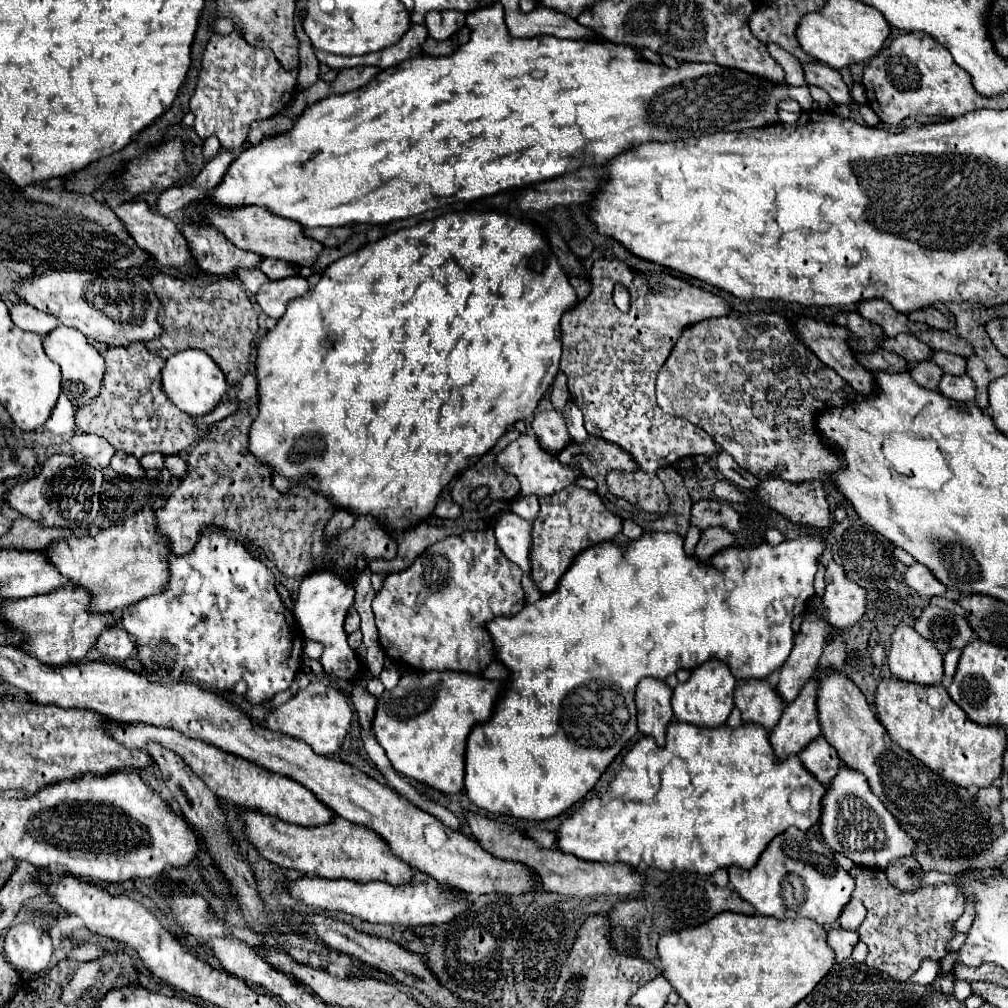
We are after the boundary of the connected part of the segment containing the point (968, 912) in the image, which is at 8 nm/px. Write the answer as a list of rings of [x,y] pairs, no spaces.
[[[966,904],[964,914],[960,916],[960,920],[958,920],[956,926],[954,926],[954,932],[956,932],[956,934],[968,932],[968,928],[972,926],[972,920],[974,920],[974,906],[972,906],[972,904]]]

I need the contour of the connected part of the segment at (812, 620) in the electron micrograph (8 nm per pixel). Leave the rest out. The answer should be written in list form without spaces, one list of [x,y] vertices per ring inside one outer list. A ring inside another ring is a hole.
[[[808,614],[804,618],[800,632],[794,638],[794,648],[780,668],[780,680],[776,684],[776,692],[784,704],[792,704],[802,686],[814,676],[822,648],[830,634],[832,628],[816,614]]]

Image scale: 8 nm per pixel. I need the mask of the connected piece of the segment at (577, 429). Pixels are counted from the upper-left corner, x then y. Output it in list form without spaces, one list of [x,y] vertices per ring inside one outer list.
[[[568,402],[562,414],[564,414],[566,426],[568,426],[568,432],[570,432],[570,440],[572,442],[584,442],[588,438],[588,432],[584,430],[584,420],[582,420],[580,408],[574,406],[572,402]]]

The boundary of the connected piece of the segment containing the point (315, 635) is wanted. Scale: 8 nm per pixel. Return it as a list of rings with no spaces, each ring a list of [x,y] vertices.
[[[314,572],[312,576],[306,576],[300,584],[300,592],[294,604],[294,616],[298,620],[298,626],[304,634],[304,638],[320,642],[324,646],[320,664],[324,672],[334,674],[342,680],[356,680],[364,672],[364,664],[356,656],[356,652],[346,642],[344,632],[344,618],[348,608],[354,604],[354,590],[350,584],[346,584],[342,578],[338,578],[334,572]]]

